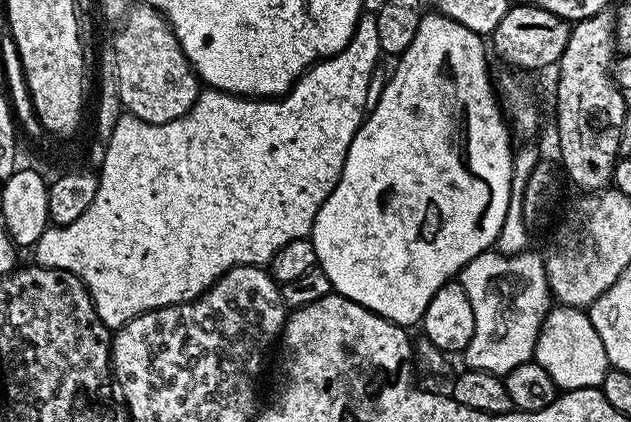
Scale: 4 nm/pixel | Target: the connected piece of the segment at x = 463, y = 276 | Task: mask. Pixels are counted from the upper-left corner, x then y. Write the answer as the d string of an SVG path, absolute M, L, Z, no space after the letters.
M489 250L478 254L460 269L458 283L470 298L474 310L474 338L470 352L476 356L492 356L492 360L476 360L474 366L503 378L514 366L529 363L536 355L540 327L550 311L550 293L543 255L525 250L505 254Z

